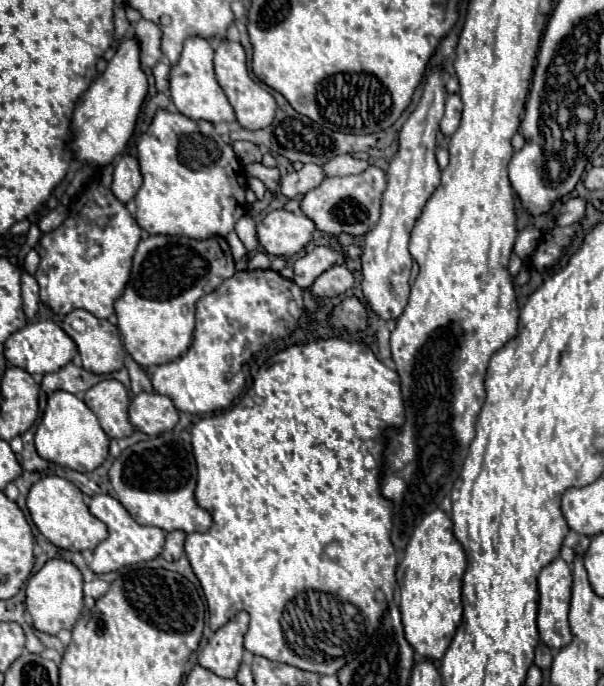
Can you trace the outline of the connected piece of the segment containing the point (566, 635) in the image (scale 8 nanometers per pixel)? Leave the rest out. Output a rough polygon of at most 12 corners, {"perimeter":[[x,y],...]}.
{"perimeter":[[555,558],[539,574],[541,640],[561,650],[569,630],[571,568]]}

